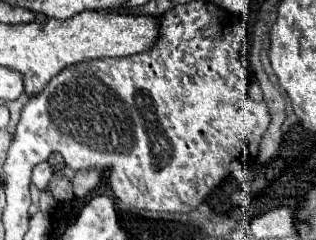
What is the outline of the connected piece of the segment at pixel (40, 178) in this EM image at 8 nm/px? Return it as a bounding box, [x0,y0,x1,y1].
[32,163,52,189]

